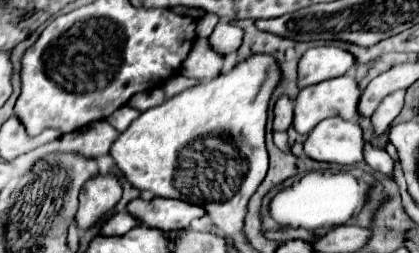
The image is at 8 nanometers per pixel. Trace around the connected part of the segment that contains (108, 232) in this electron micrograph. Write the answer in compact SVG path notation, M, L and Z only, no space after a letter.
M122 212L122 214L114 214L106 224L102 224L102 234L104 236L122 236L136 226L138 226L138 218L134 218L128 212Z

